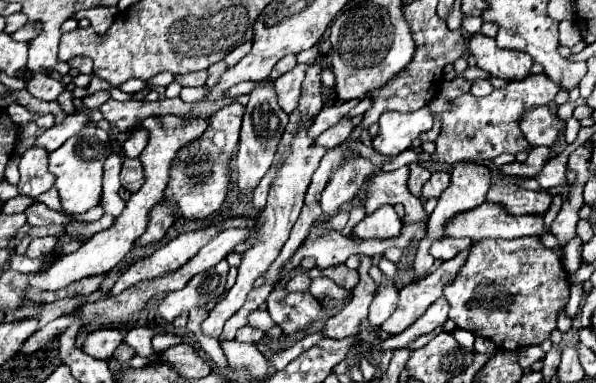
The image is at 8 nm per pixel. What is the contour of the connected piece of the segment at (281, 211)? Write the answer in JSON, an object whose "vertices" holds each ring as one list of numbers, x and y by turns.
{"vertices":[[306,119,306,123,302,123,302,131,296,135,296,139,294,139,294,143,292,143,292,153,290,153,290,157,286,157,284,163,278,167,276,179,274,179,272,189,270,189,270,195,268,195,268,205,266,205,266,209,264,209,264,211,260,213,260,217,258,217,258,223,260,223,260,225,258,225,260,241,244,253,244,259,242,259,242,263,240,263,240,267,238,267,238,279,236,279,234,287,230,289,228,297,222,299,222,303,218,303,218,305,208,313,208,317,200,323,202,333,208,335,208,337,218,337,218,335,222,333,224,323,244,305,244,301,246,301,246,297,248,297,248,293,250,293,254,281,256,281,258,277,262,277,262,275,268,271,270,263,278,257,282,245,286,243,286,239,288,239,288,235,290,235,290,229,292,229,294,221,296,221,298,215,300,215,300,209,302,209,302,205,304,205,304,193,306,193,306,189,308,189,308,185,310,185,312,173,318,169,318,163,320,163,322,155,326,153,326,151,322,151,322,147,314,147,314,139,310,139,310,137,306,135,306,127,308,127,310,123,312,123,312,119]]}

